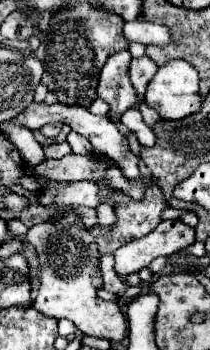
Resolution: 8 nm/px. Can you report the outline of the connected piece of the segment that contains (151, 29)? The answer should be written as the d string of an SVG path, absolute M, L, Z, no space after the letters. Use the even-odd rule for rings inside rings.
M142 18L124 24L124 38L128 42L142 42L142 44L156 44L156 46L164 46L170 42L168 28L154 22L146 22Z

